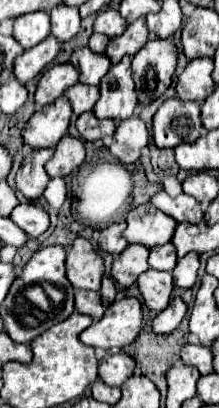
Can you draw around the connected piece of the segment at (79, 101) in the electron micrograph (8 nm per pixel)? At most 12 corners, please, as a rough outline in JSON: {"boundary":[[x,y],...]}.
{"boundary":[[75,84],[65,90],[79,116],[99,100],[97,86]]}

